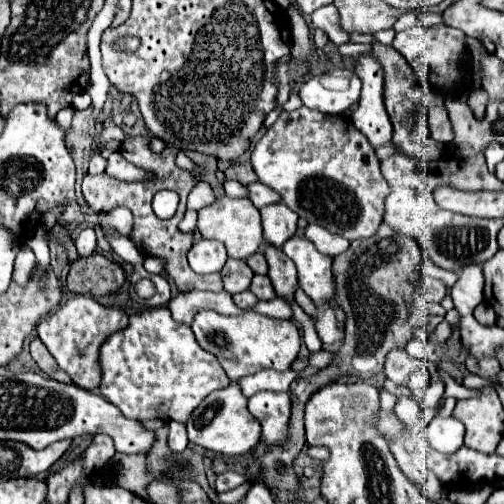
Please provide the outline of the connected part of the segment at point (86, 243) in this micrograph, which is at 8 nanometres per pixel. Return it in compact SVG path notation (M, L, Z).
M91 227L83 229L83 231L77 235L77 239L75 239L75 247L77 247L77 251L79 251L81 257L89 257L89 255L93 255L95 249L97 249L95 231L93 231Z

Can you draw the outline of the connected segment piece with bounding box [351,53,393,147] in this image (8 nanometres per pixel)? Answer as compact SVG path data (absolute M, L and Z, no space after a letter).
M373 53L357 55L353 71L363 81L363 95L359 107L351 113L353 123L361 133L367 135L373 147L391 141L391 121L383 105L383 69Z

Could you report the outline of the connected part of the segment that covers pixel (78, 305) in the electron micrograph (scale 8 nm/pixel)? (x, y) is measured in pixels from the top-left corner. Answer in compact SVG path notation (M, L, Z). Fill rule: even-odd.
M75 295L69 297L55 313L43 317L37 325L37 335L55 357L57 365L69 373L71 381L83 389L97 389L101 383L101 365L99 365L99 349L109 339L111 333L125 329L129 317L119 307L105 307L97 303L93 297Z

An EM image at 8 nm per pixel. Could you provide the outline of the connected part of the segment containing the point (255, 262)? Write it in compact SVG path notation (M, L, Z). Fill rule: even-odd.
M255 253L247 259L247 265L253 269L253 273L259 273L259 275L267 275L267 261L265 261L265 255L263 253Z

